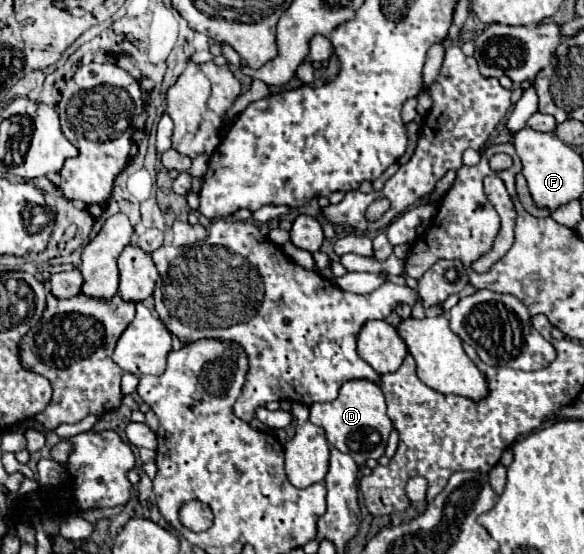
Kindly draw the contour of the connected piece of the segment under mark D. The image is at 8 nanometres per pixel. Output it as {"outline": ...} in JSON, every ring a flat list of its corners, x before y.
{"outline":[[347,381,339,397,331,403,311,405,309,421,323,427,329,445,353,457,357,465,363,465,367,459,379,459,385,455,387,439,393,429,391,419,387,417,387,405,383,391,371,381]]}

